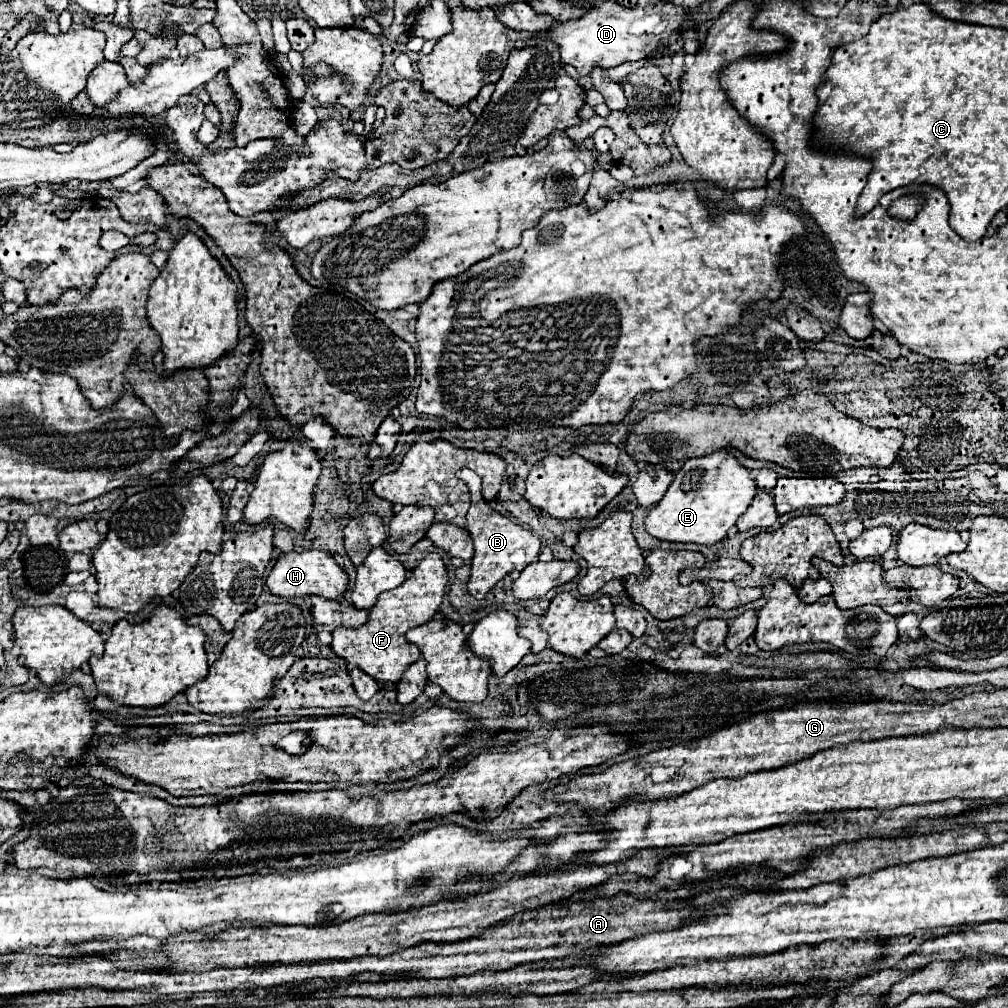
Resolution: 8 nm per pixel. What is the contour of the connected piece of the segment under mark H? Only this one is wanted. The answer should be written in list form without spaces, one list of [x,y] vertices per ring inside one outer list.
[[[291,551],[287,555],[281,555],[271,569],[267,577],[267,587],[273,595],[279,597],[307,597],[307,595],[319,595],[329,601],[337,601],[347,591],[349,579],[347,573],[335,563],[335,559],[327,551]]]

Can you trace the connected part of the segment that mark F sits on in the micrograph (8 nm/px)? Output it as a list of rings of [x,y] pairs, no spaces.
[[[427,553],[423,561],[411,571],[411,577],[391,589],[379,595],[375,607],[369,611],[369,619],[359,629],[345,629],[339,627],[333,631],[333,643],[331,649],[337,657],[343,657],[347,665],[359,667],[369,677],[373,677],[379,683],[397,683],[403,677],[403,671],[421,659],[419,649],[415,645],[405,641],[405,633],[413,627],[419,627],[433,619],[433,615],[439,611],[439,605],[443,601],[447,587],[447,567],[439,553]]]

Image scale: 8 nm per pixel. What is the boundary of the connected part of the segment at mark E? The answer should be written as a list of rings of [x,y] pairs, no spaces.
[[[717,451],[707,457],[689,459],[675,475],[665,497],[645,517],[645,531],[661,541],[715,545],[735,525],[739,515],[747,511],[757,493],[749,471],[737,463],[727,451]]]

